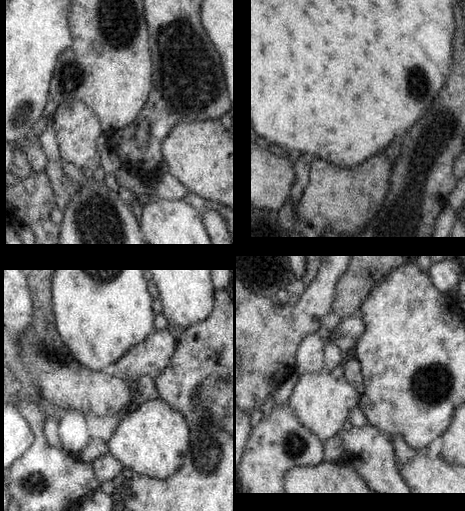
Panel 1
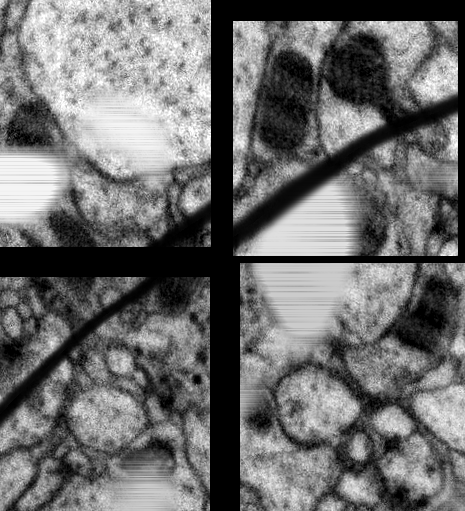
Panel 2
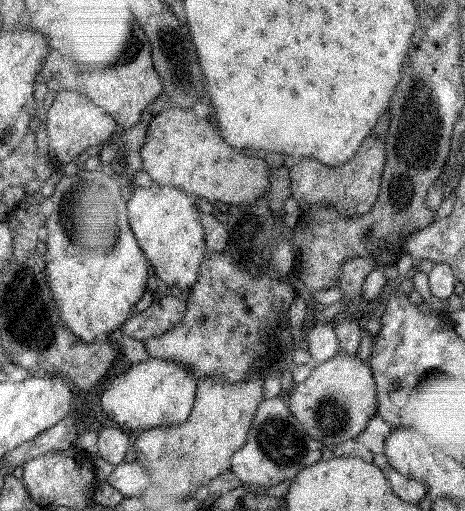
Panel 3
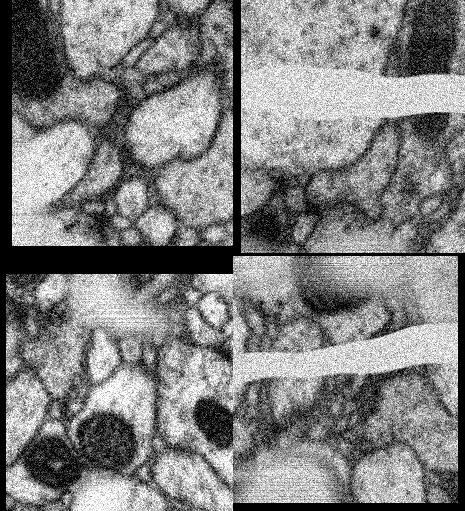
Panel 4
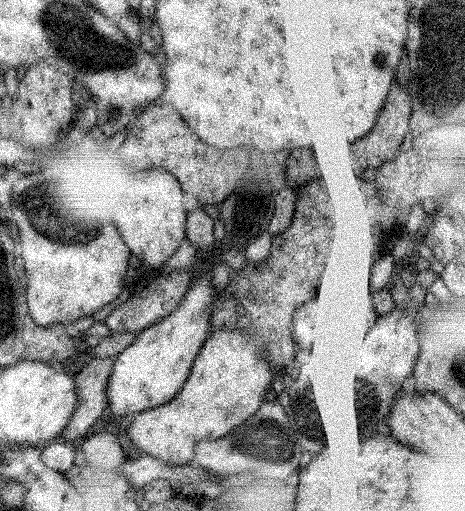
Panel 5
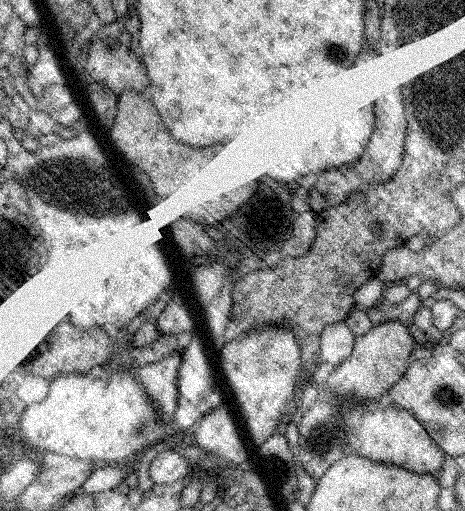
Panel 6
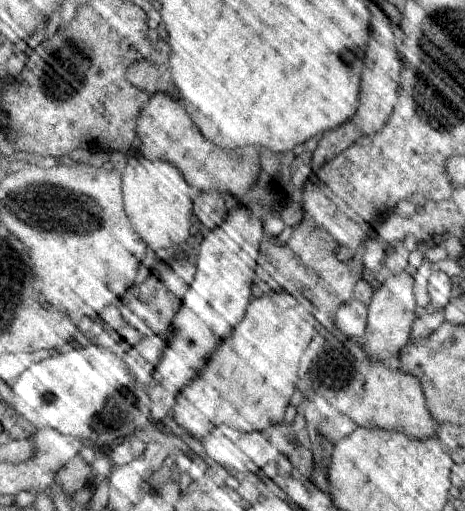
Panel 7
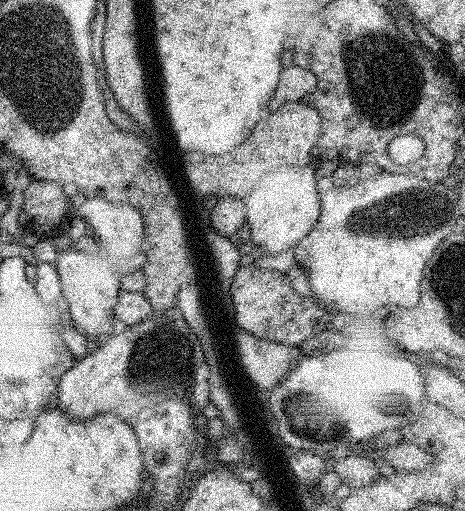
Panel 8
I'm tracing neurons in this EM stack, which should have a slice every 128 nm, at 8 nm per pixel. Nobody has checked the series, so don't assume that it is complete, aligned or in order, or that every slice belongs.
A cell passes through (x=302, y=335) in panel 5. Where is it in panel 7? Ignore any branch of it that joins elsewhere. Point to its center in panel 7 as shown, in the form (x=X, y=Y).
(x=350, y=319)

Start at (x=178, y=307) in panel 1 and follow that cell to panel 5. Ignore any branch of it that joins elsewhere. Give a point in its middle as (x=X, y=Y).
(x=147, y=206)

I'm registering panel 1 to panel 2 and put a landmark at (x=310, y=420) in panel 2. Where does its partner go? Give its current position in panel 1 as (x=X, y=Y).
(x=159, y=436)

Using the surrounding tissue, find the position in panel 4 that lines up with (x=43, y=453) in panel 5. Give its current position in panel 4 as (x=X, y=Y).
(x=78, y=209)

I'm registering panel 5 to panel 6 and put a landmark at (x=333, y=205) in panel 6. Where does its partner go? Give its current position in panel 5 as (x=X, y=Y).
(x=312, y=175)

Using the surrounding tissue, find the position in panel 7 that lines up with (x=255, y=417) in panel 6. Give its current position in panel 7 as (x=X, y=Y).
(x=264, y=390)

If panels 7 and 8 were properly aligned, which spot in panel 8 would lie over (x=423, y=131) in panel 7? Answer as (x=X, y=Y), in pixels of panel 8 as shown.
(x=69, y=123)

